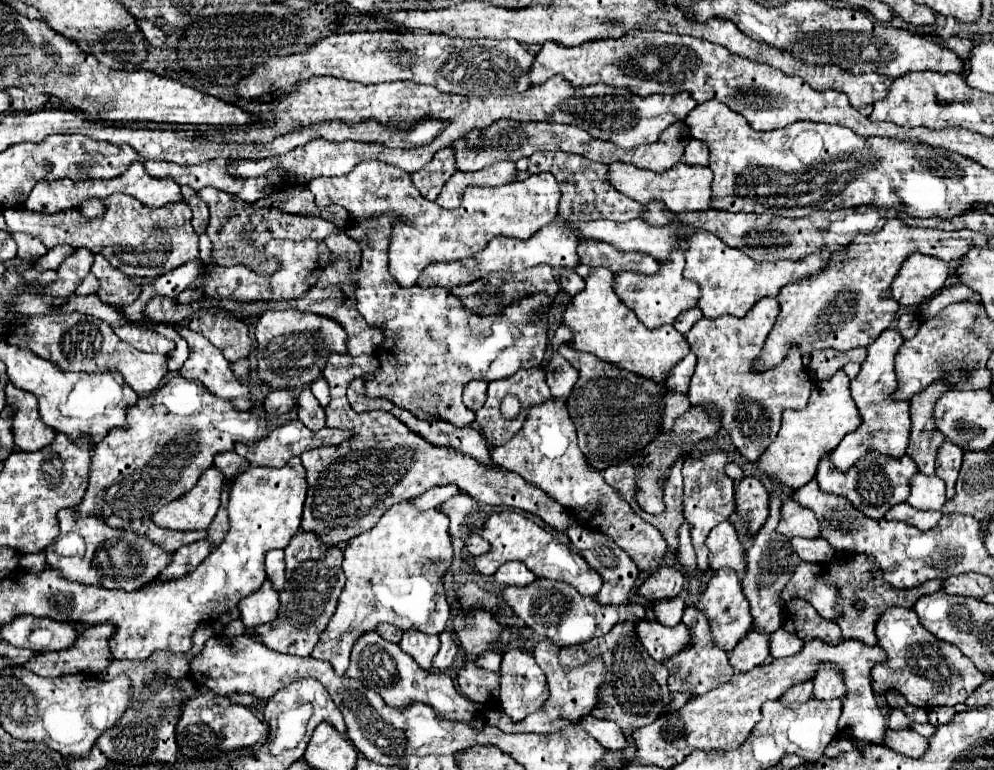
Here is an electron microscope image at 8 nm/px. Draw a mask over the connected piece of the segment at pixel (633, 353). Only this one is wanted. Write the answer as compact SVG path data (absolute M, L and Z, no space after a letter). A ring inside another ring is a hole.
M608 268L590 270L584 290L572 298L572 304L566 308L562 318L562 322L570 330L574 330L574 338L570 344L582 352L590 352L598 356L600 360L632 370L644 378L662 382L668 370L676 362L680 362L684 354L688 354L690 346L686 338L672 324L664 324L660 328L648 330L636 318L636 314L620 302L620 298L612 290L612 284L614 284L614 274Z

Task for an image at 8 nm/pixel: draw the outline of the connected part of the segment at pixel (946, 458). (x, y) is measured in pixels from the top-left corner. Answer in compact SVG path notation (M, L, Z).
M944 442L936 456L936 476L946 482L946 498L954 498L954 484L962 466L964 450L952 442Z

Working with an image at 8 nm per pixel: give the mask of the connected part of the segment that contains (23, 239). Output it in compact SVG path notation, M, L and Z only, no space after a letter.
M14 234L12 236L14 240L16 240L16 244L18 244L18 258L22 258L22 260L26 260L26 262L36 262L40 256L44 256L44 244L38 240L38 238L34 238L34 236L30 236L30 234Z

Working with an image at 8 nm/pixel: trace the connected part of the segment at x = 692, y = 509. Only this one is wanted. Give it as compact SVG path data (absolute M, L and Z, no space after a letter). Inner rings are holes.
M714 448L704 452L700 458L686 458L684 460L684 518L692 528L692 544L698 556L698 572L708 570L708 548L704 540L708 532L724 522L734 512L734 480L726 474L728 454L722 448Z

